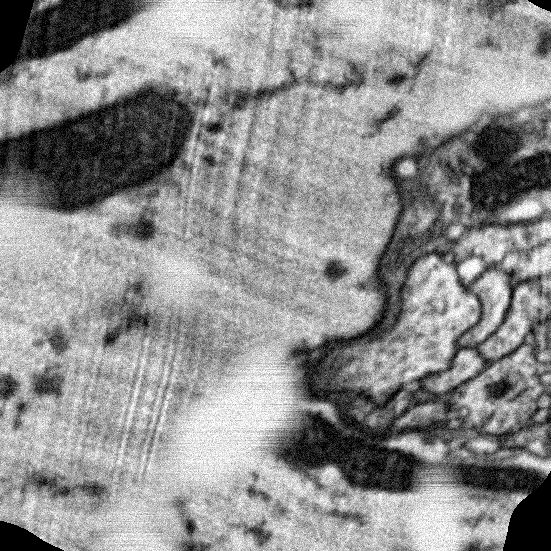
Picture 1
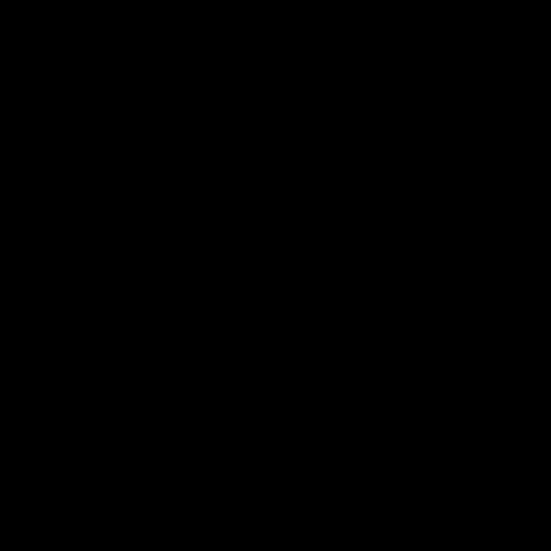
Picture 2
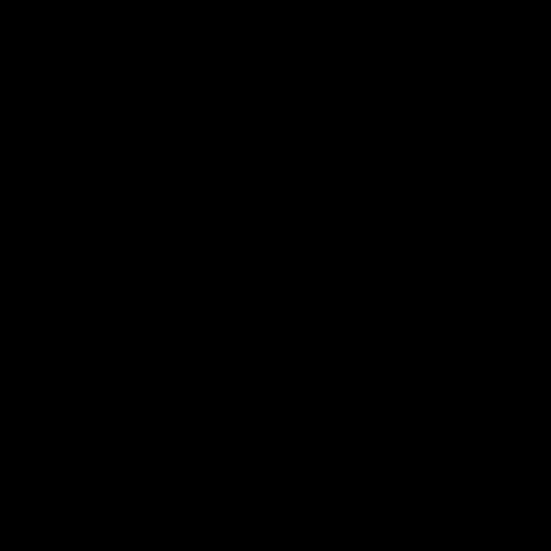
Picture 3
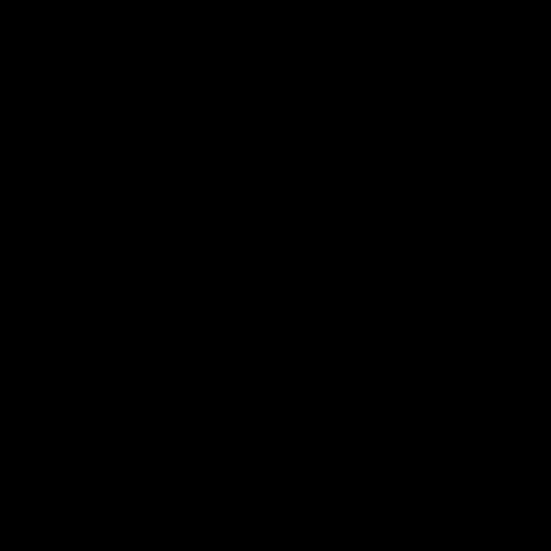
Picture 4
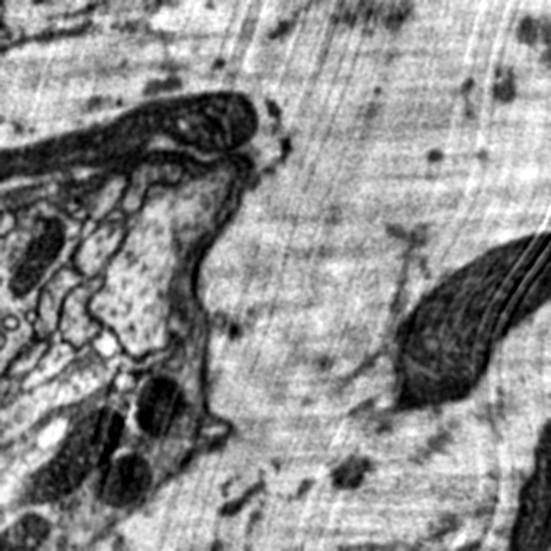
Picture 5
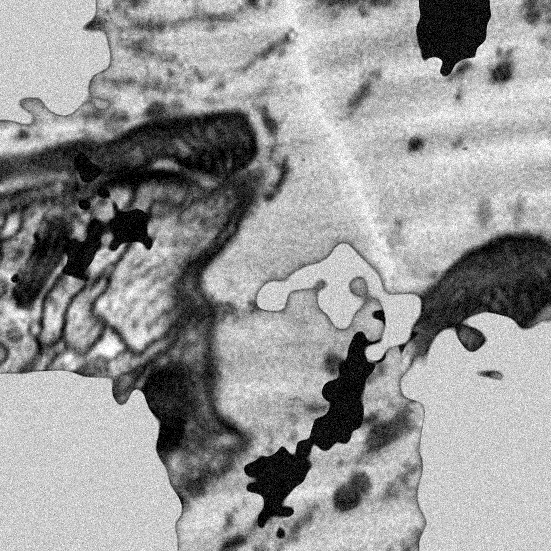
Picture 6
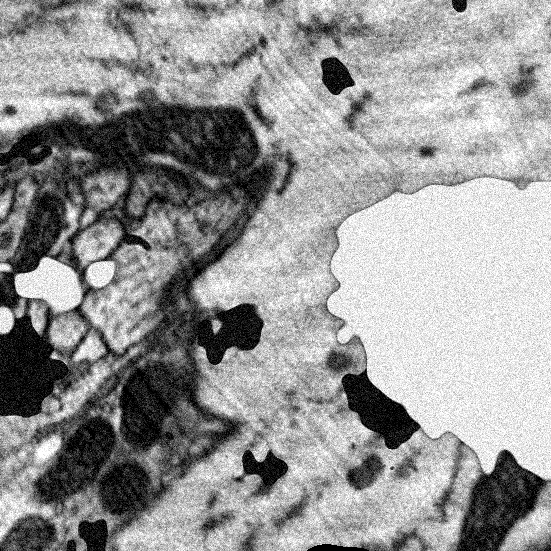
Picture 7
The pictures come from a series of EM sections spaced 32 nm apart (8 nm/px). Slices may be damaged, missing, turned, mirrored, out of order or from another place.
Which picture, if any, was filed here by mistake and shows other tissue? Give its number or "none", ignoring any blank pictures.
none

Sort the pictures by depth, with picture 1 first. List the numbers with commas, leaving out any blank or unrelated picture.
1, 5, 6, 7

